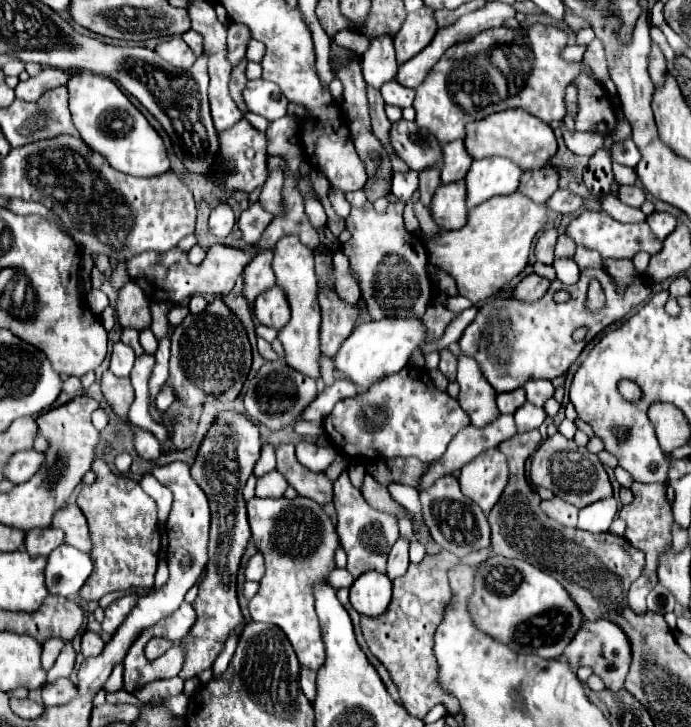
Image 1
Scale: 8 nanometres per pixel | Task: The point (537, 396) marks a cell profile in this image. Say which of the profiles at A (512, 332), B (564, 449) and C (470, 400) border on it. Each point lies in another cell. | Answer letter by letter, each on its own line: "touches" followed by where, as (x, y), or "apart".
A: touches (536, 378)
B: apart
C: apart

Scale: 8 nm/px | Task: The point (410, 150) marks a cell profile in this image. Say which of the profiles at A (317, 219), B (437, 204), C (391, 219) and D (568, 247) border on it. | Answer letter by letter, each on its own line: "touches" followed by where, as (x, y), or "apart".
A: apart
B: apart
C: apart
D: apart

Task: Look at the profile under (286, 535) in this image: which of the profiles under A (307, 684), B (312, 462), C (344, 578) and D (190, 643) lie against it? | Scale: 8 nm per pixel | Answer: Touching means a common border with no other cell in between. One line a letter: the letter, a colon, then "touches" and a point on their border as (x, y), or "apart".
A: touches (308, 666)
B: apart
C: touches (330, 571)
D: touches (247, 521)

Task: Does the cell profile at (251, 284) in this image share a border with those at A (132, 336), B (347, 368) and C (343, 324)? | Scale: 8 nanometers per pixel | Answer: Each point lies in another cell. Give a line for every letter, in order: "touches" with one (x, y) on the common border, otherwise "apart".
A: apart
B: apart
C: apart

